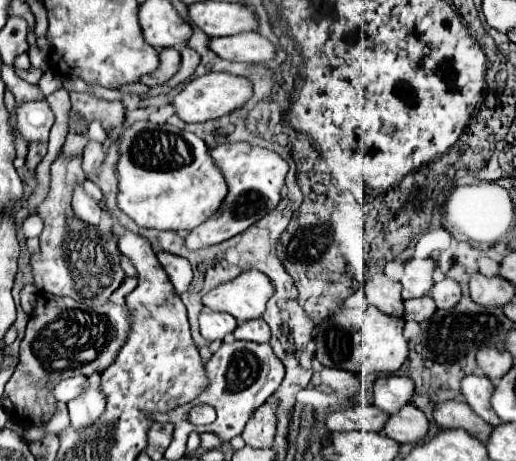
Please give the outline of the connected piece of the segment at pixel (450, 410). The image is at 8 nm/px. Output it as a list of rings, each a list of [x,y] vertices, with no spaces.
[[[447,401],[441,403],[435,409],[435,421],[441,429],[465,429],[469,431],[473,437],[481,439],[483,443],[487,443],[493,427],[489,423],[485,423],[467,403],[457,403],[457,401]]]

